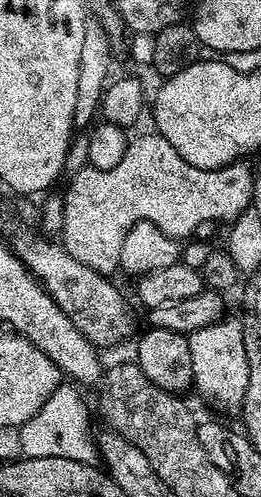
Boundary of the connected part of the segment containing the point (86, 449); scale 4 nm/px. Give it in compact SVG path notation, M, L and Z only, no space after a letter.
M62 383L47 401L18 428L22 454L28 459L35 457L60 457L80 463L96 464L100 455L91 429L89 409L74 384Z

